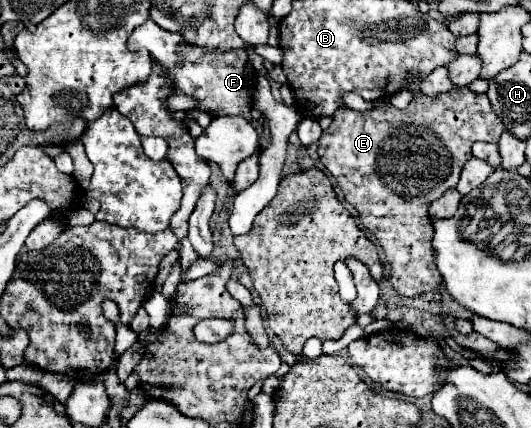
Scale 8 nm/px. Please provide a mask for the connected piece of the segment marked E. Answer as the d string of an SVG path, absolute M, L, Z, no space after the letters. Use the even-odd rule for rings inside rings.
M456 86L438 96L416 96L404 110L386 106L356 112L342 106L334 112L334 122L324 130L318 142L320 162L332 174L344 198L356 208L364 228L368 228L382 246L386 262L392 270L388 282L400 296L418 296L436 290L442 284L430 246L432 220L428 216L428 206L432 200L440 198L446 190L458 184L462 166L472 158L472 144L478 140L498 144L502 132L504 126L494 114L486 94ZM386 146L390 146L390 154L384 154Z

